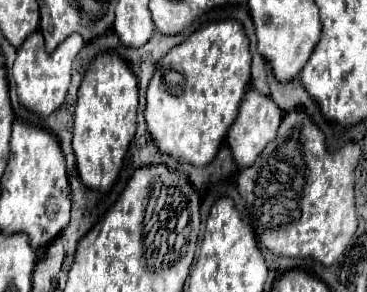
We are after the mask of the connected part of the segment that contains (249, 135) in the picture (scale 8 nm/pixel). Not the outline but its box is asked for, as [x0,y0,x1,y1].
[227,87,283,167]

